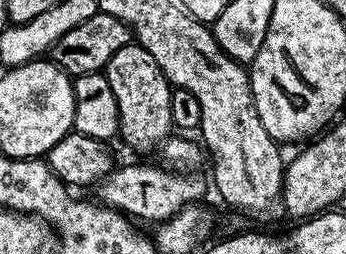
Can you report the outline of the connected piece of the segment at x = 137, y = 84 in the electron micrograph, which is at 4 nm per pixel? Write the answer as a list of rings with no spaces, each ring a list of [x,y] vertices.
[[[134,41],[107,61],[103,74],[111,85],[111,93],[115,93],[115,105],[119,109],[119,139],[133,151],[153,151],[156,147],[158,150],[174,130],[171,121],[174,88],[159,65],[155,65],[155,57]]]

